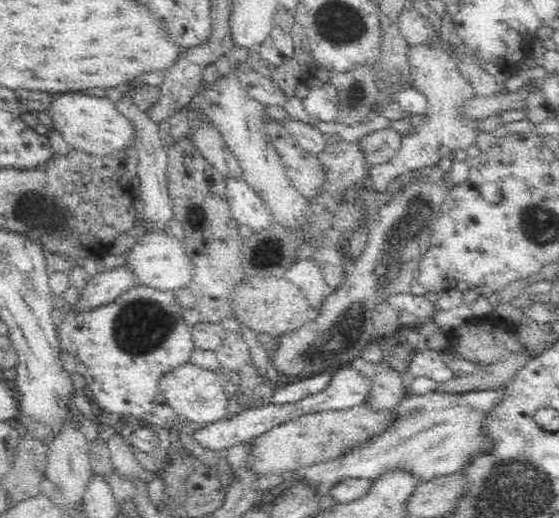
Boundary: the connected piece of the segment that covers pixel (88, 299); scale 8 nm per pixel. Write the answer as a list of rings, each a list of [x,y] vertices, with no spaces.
[[[127,266],[98,272],[90,277],[83,290],[80,290],[80,301],[72,306],[72,311],[89,311],[104,306],[138,284],[140,283],[137,277]]]

